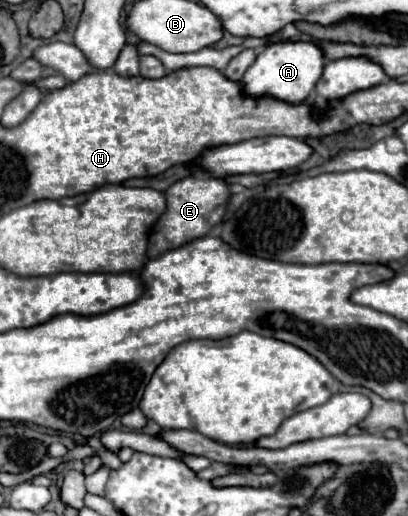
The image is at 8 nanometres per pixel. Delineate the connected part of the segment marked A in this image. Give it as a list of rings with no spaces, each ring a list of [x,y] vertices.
[[[275,42],[269,44],[255,60],[255,64],[245,72],[241,84],[243,90],[251,96],[269,94],[279,100],[299,104],[305,102],[305,98],[311,94],[311,90],[317,84],[317,78],[321,78],[321,70],[325,66],[325,52],[315,42]]]

